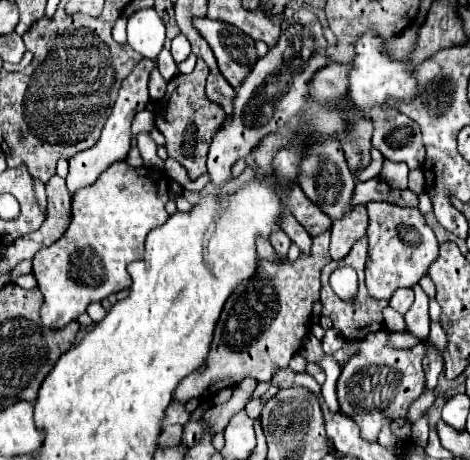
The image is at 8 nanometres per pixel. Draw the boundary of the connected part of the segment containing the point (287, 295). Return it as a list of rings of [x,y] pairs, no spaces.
[[[330,230],[314,236],[310,254],[300,254],[294,262],[288,258],[278,262],[258,258],[254,276],[238,284],[236,292],[224,304],[204,368],[188,374],[180,382],[176,390],[178,402],[188,402],[206,392],[214,396],[222,388],[234,388],[244,378],[270,382],[274,374],[272,368],[286,368],[290,364],[302,338],[310,330],[312,308],[320,300],[320,270],[332,262],[328,242]]]

